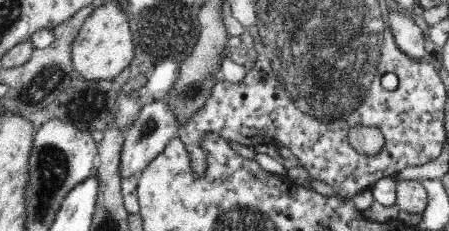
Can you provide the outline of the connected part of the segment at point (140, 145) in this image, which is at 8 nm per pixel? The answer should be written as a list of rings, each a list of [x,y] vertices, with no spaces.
[[[157,97],[149,101],[139,113],[139,117],[133,121],[124,134],[124,144],[120,153],[119,174],[121,180],[138,178],[143,169],[165,149],[169,140],[177,137],[178,127],[175,124],[175,118],[171,116],[171,112],[167,110],[167,101],[163,97]]]

